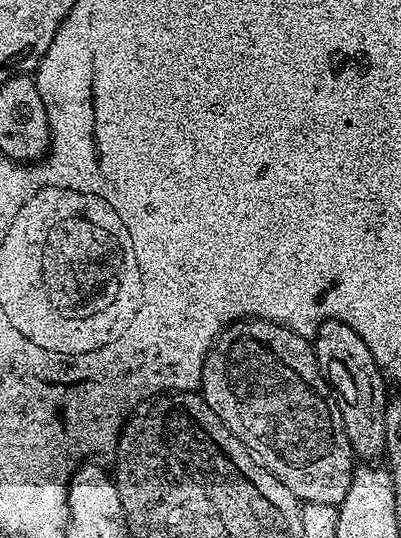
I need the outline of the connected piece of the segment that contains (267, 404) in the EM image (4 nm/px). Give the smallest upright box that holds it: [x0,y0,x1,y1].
[199,318,354,506]

